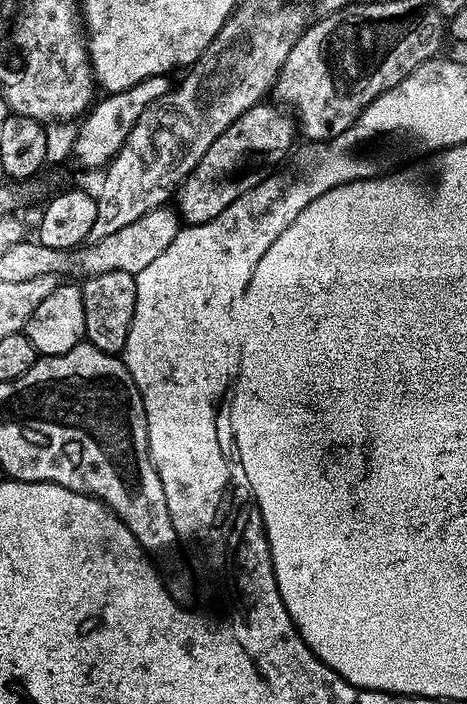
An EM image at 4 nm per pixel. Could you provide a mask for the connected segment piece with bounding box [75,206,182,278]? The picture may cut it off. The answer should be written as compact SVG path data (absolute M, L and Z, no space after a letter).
M171 207L155 208L130 222L130 226L122 226L122 230L114 230L114 234L106 234L106 238L89 243L89 248L81 247L75 253L76 268L84 278L111 272L141 272L162 254L162 250L166 250L166 246L170 246L170 242L174 242L181 227L182 221Z

